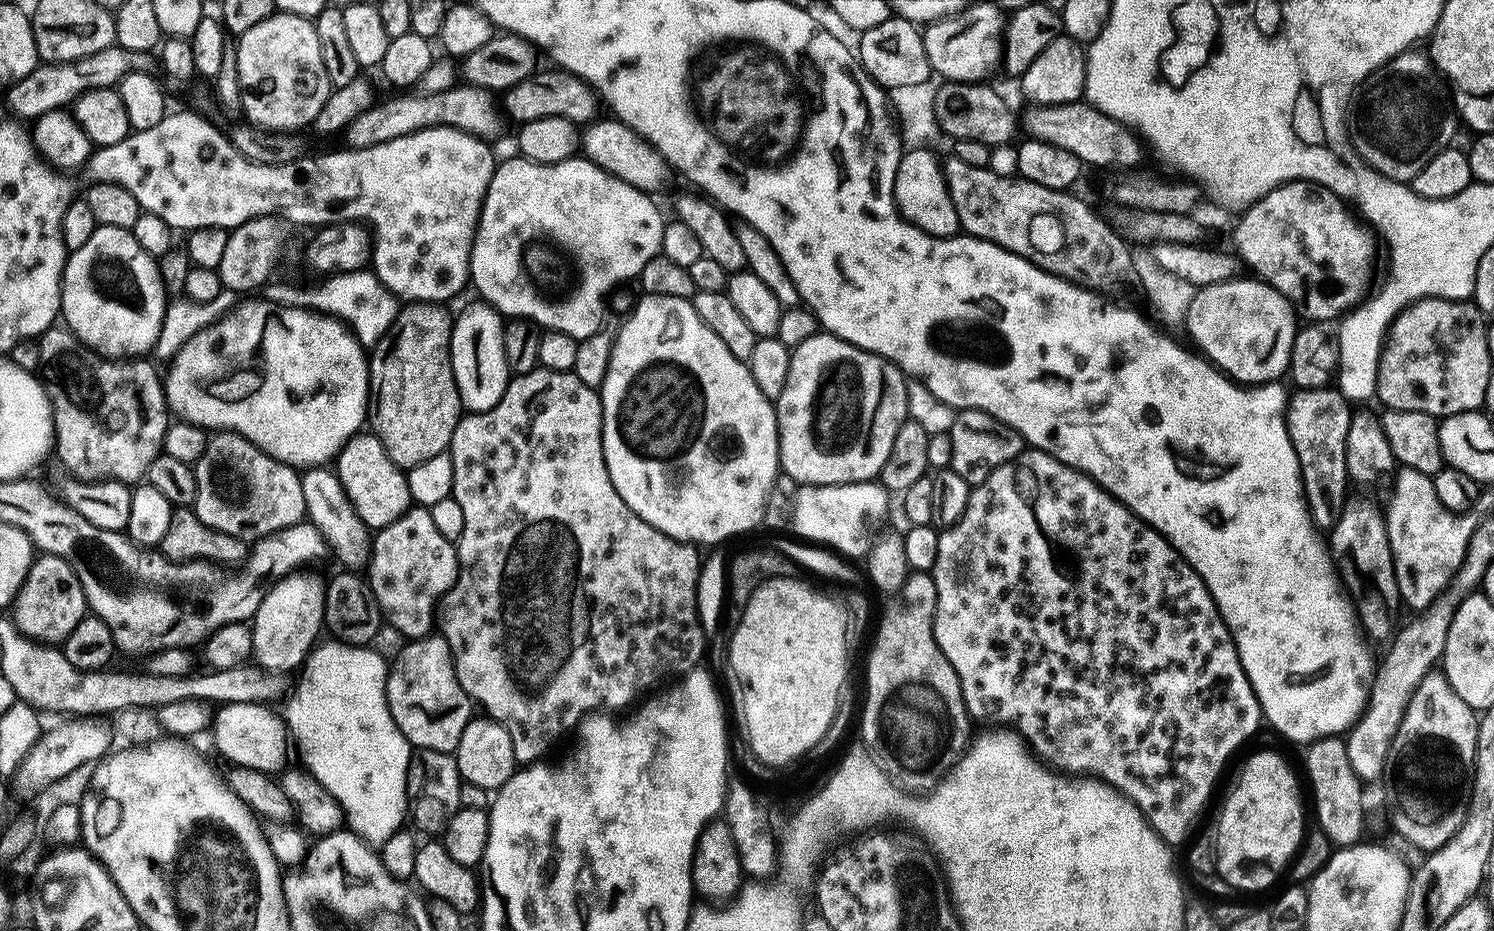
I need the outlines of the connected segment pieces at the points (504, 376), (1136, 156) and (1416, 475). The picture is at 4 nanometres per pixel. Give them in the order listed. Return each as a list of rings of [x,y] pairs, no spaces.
[[[472,304],[452,326],[452,369],[460,391],[461,405],[468,412],[485,412],[500,401],[510,373],[504,353],[504,325],[501,313],[491,304]]]
[[[1087,102],[1028,106],[1024,112],[1024,128],[1031,139],[1069,152],[1081,165],[1094,164],[1098,168],[1106,168],[1117,164],[1124,168],[1120,170],[1132,170],[1139,165],[1136,163],[1140,160],[1141,141],[1137,135]]]
[[[1397,467],[1391,484],[1392,497],[1386,507],[1386,523],[1398,596],[1415,610],[1423,610],[1430,607],[1452,583],[1452,577],[1464,561],[1477,521],[1471,520],[1471,515],[1449,512],[1446,506],[1442,506],[1432,477],[1418,470]]]

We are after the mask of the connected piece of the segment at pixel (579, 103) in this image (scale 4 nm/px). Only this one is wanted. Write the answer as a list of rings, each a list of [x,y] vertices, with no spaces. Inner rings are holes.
[[[537,71],[536,75],[518,82],[513,88],[507,89],[502,96],[503,111],[507,115],[509,112],[514,119],[520,120],[521,125],[526,125],[531,120],[550,118],[551,116],[566,118],[577,126],[587,126],[593,123],[598,116],[596,111],[599,110],[600,106],[602,107],[602,100],[597,90],[573,72],[555,71]]]

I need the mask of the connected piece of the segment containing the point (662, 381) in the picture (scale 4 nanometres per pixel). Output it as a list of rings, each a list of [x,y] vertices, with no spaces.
[[[658,296],[655,298],[637,299],[630,315],[625,319],[624,325],[621,326],[620,332],[615,333],[612,341],[612,353],[610,354],[610,364],[606,370],[606,376],[603,384],[600,385],[598,391],[600,393],[600,405],[602,406],[602,450],[606,458],[606,466],[610,478],[614,482],[614,486],[618,490],[620,497],[626,502],[626,506],[630,506],[630,510],[634,510],[634,514],[641,516],[646,522],[650,522],[650,526],[654,526],[658,530],[662,530],[667,536],[672,536],[674,539],[681,542],[687,542],[697,546],[703,544],[720,544],[723,540],[728,540],[731,536],[740,536],[743,532],[751,530],[755,524],[759,525],[764,518],[764,501],[768,499],[768,492],[772,485],[778,479],[778,473],[781,471],[780,466],[780,436],[776,433],[776,409],[773,401],[767,400],[762,394],[762,390],[758,390],[758,382],[754,382],[754,378],[750,374],[747,363],[738,358],[734,358],[734,354],[730,354],[730,350],[726,350],[726,346],[722,343],[722,338],[718,338],[718,334],[714,334],[714,330],[710,330],[710,326],[706,326],[698,318],[698,314],[694,310],[691,300],[683,300],[682,298],[670,298],[669,296]]]

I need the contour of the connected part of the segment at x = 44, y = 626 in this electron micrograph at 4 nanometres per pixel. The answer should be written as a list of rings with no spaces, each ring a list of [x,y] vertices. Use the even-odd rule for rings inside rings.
[[[40,554],[35,557],[24,584],[16,591],[10,611],[11,623],[15,624],[21,636],[49,646],[63,645],[64,640],[74,634],[74,626],[78,626],[78,622],[89,615],[84,591],[74,570],[64,557],[55,554]]]

